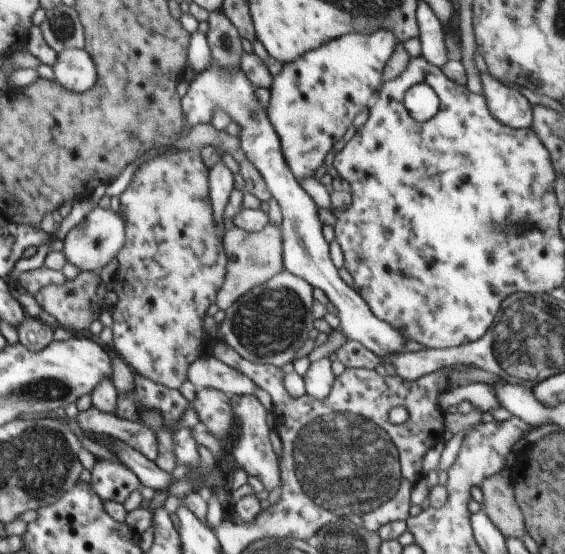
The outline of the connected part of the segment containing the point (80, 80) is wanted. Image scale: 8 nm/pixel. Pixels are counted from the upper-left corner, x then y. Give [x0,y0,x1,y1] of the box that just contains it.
[52,48,97,94]

